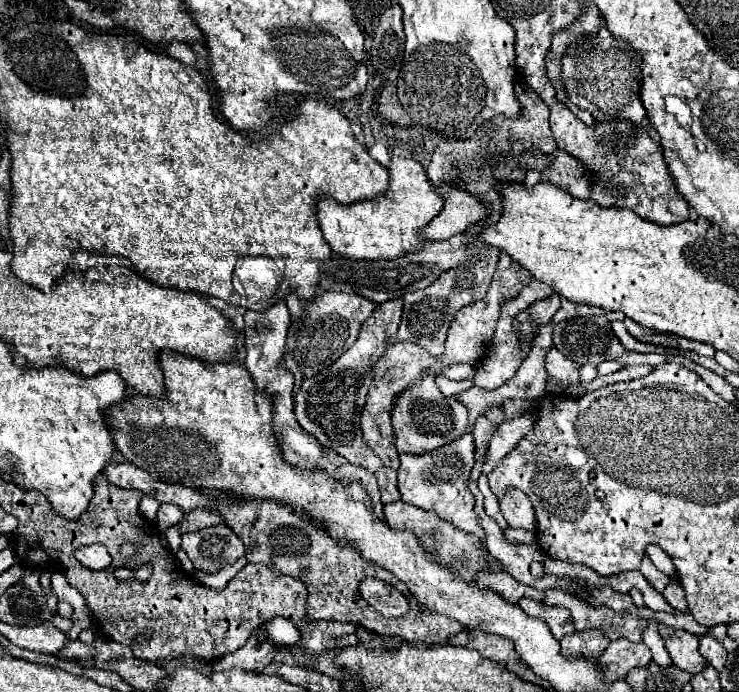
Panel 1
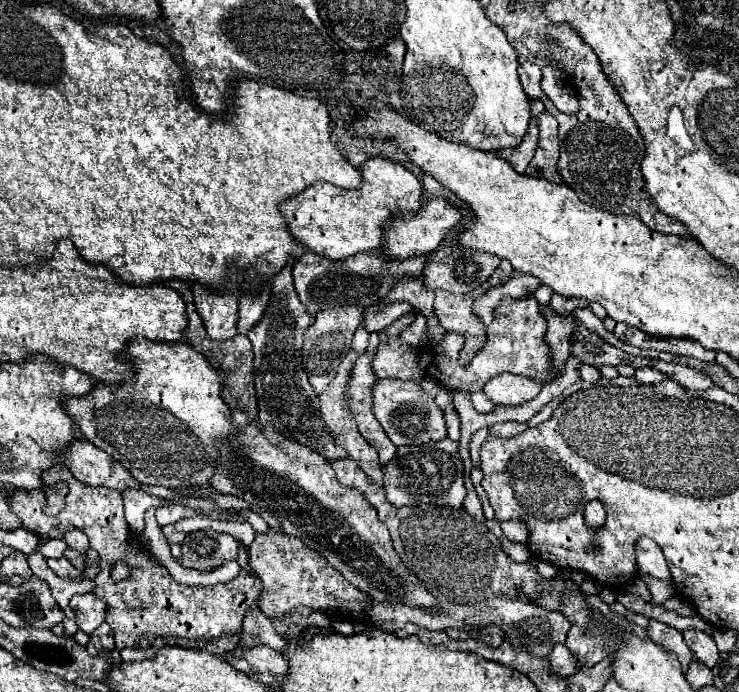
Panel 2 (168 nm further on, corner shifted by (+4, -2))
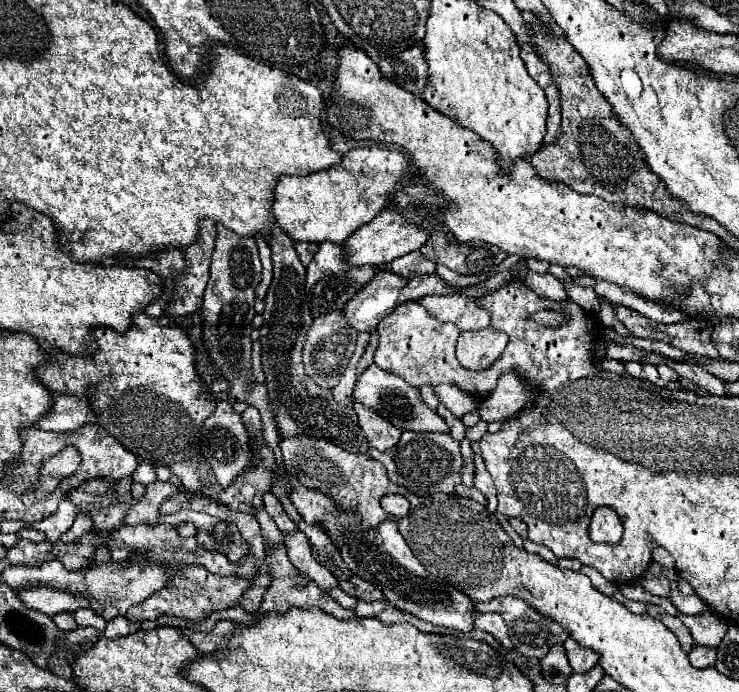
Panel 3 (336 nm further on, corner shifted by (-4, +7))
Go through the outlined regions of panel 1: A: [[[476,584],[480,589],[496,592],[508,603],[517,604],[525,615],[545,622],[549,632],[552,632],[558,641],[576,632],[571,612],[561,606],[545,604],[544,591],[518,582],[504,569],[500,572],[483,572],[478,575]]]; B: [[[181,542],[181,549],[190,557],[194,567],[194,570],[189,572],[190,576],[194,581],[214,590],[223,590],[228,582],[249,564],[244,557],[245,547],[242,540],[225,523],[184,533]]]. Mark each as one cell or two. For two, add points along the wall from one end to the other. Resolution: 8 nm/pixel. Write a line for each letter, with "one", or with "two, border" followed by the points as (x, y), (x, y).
A: two, border (517, 603), (522, 597), (530, 597), (544, 603)
B: two, border (243, 557), (239, 557), (232, 564), (224, 566), (213, 573), (194, 569)

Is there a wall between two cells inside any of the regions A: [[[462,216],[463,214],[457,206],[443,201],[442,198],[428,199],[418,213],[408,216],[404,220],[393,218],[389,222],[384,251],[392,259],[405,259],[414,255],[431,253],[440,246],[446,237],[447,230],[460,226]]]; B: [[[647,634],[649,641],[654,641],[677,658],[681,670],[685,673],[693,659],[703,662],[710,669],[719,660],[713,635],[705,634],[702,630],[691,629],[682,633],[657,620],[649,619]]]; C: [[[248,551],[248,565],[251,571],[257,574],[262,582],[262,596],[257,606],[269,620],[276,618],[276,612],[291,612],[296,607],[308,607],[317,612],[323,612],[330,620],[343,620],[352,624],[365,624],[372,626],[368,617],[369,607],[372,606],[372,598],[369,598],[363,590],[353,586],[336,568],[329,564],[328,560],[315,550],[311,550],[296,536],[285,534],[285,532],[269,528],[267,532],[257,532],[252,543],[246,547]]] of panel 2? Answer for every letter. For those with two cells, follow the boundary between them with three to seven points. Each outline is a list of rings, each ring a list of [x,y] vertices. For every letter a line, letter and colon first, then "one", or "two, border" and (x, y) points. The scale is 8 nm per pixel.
A: one
B: two, border (683, 633), (683, 640), (695, 658)
C: one

